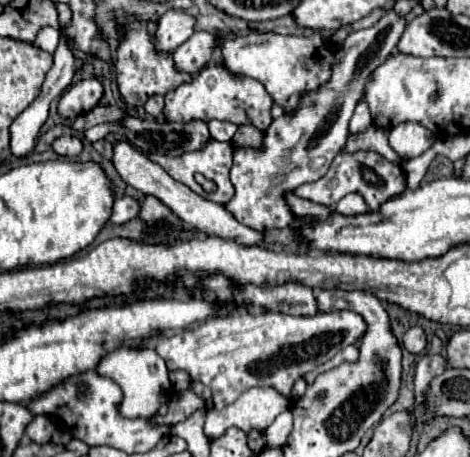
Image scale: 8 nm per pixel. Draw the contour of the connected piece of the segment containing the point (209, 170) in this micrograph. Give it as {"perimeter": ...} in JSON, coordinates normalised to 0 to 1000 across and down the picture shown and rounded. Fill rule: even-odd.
{"perimeter":[[[447,304],[434,326],[413,330],[413,335],[387,335],[387,344],[353,344],[353,339],[336,339],[336,335],[323,335],[323,339],[315,339],[315,344],[319,344],[328,357],[345,361],[349,374],[353,374],[362,387],[370,387],[374,396],[400,405],[413,422],[430,427],[434,435],[447,435],[447,440],[460,440],[460,444],[481,449],[481,440],[489,440],[489,431],[498,431],[498,405],[494,405],[494,396],[489,396],[494,335],[498,335],[498,317],[494,317],[494,313],[468,313],[468,309]],[[417,379],[430,379],[438,392],[451,392],[451,396],[464,405],[460,422],[438,422],[438,418],[413,396],[413,383],[417,383]]]}

